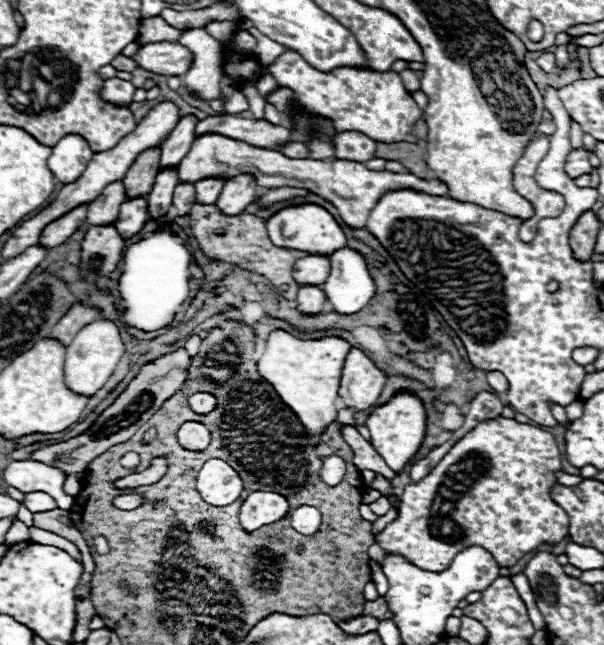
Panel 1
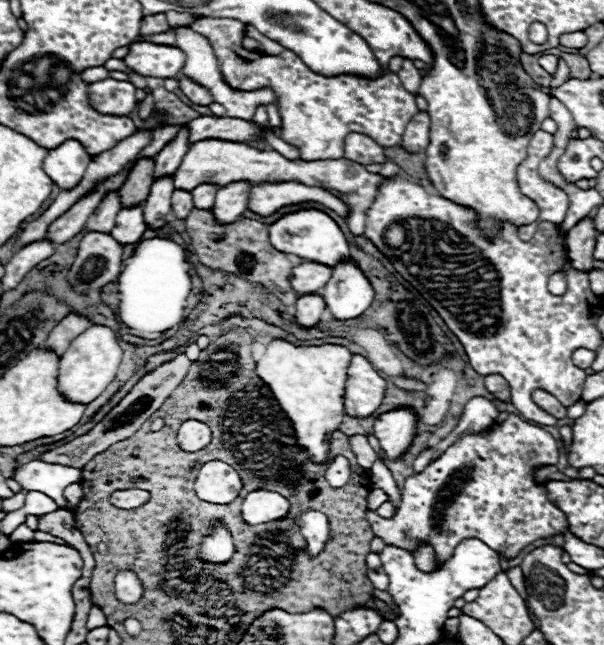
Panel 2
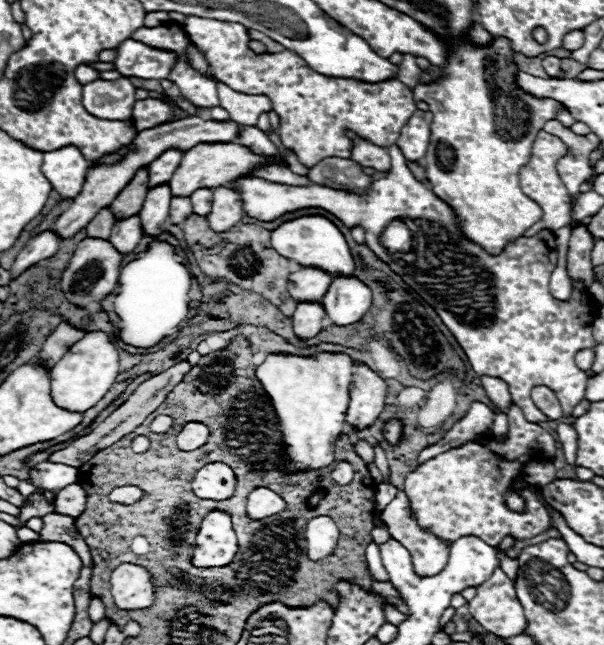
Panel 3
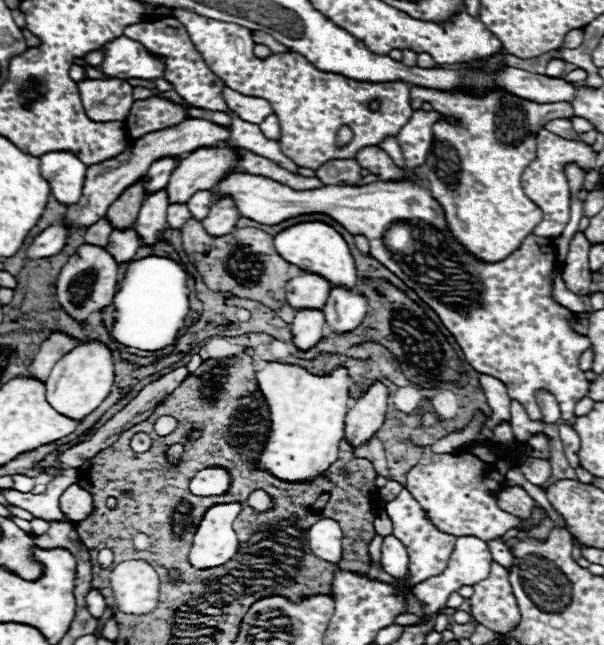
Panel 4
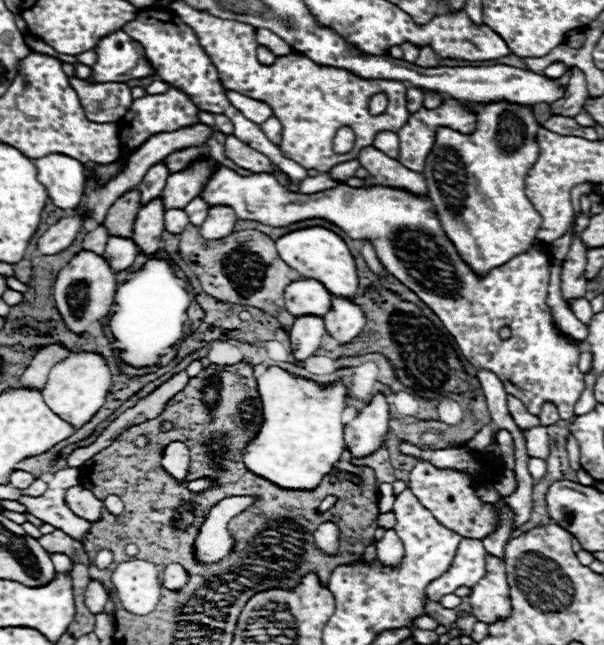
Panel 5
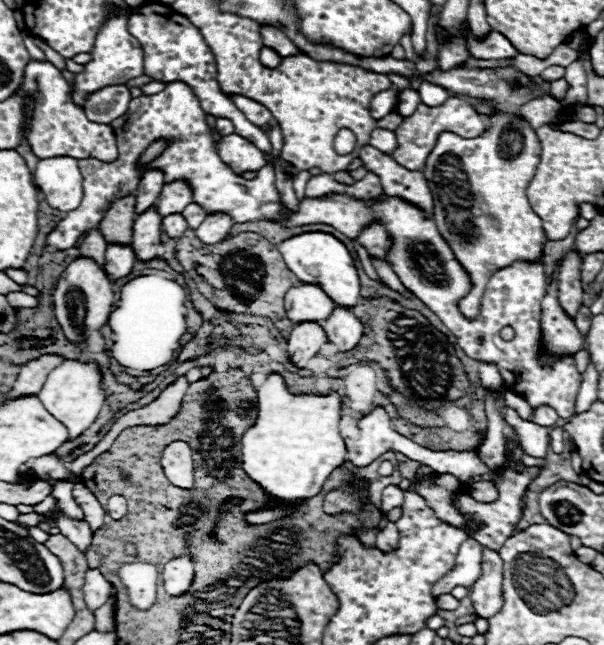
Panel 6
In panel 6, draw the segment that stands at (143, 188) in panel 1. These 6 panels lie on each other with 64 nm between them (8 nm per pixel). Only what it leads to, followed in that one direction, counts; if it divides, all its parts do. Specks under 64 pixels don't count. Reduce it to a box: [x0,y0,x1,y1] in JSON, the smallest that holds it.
[98,194,136,244]

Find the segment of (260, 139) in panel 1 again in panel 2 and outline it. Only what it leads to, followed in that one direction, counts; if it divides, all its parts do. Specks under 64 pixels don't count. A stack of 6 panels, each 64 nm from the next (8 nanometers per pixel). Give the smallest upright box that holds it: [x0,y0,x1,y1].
[188,116,264,144]

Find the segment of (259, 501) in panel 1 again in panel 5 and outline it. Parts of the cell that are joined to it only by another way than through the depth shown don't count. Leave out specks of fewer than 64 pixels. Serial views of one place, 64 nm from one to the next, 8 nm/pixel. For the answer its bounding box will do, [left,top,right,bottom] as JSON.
[194,496,254,564]

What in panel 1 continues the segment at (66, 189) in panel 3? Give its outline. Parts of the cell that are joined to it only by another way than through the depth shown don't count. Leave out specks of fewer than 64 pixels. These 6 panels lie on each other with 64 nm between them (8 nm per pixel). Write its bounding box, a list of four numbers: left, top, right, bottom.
[48,134,94,184]

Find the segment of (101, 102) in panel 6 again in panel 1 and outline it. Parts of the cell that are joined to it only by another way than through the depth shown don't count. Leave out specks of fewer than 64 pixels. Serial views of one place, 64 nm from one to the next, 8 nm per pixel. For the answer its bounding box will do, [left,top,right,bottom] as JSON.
[104,78,136,104]

